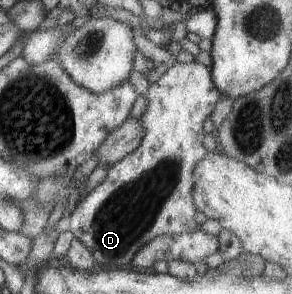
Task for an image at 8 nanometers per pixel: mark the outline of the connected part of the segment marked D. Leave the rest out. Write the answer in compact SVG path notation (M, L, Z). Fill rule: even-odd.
M192 61L169 65L159 80L150 84L145 96L149 104L140 117L144 134L139 146L117 164L110 166L105 180L80 200L70 214L70 231L75 239L80 240L93 253L98 267L130 268L135 253L155 236L175 236L200 230L200 224L195 220L198 208L193 200L193 171L207 156L208 152L203 145L206 135L203 124L222 94L215 86L209 68Z

